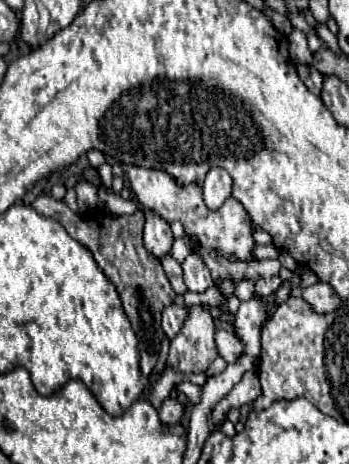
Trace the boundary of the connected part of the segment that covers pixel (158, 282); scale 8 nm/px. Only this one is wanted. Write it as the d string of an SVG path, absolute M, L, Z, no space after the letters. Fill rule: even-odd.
M41 194L35 198L33 208L49 218L55 218L63 224L67 234L75 238L79 244L83 244L87 250L91 250L95 262L99 264L101 272L115 284L119 298L123 302L123 310L135 330L137 342L139 342L139 366L141 374L149 378L151 370L157 364L161 340L163 340L163 328L161 328L161 312L173 304L173 288L159 264L159 260L143 248L143 212L137 210L131 216L117 216L109 218L103 210L95 210L95 214L77 216L67 208L65 202L59 202L51 198L49 194Z

